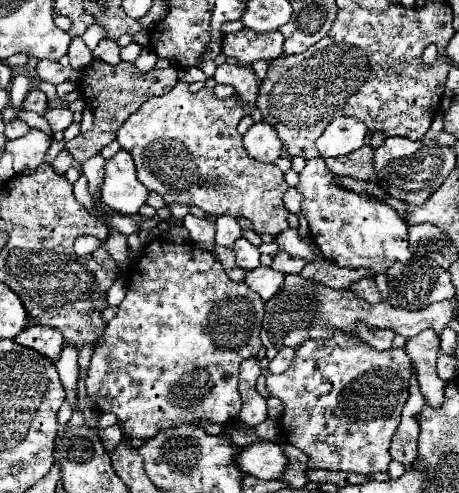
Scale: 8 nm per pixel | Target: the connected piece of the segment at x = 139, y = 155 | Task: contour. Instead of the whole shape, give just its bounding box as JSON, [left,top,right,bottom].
[116,81,288,235]

